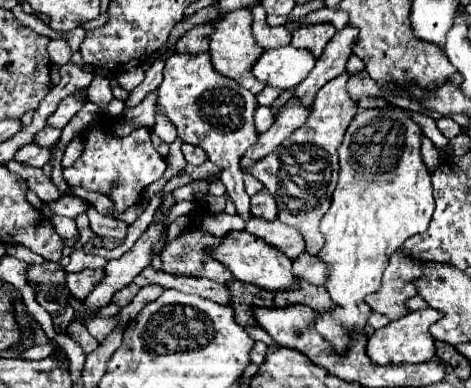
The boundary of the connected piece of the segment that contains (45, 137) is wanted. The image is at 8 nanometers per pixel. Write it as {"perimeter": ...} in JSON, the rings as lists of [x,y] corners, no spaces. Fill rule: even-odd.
{"perimeter":[[[44,128],[44,130],[40,130],[40,134],[36,134],[36,144],[38,146],[50,146],[50,144],[56,144],[58,142],[58,138],[60,138],[60,134],[62,134],[62,130],[58,130],[58,128]]]}

